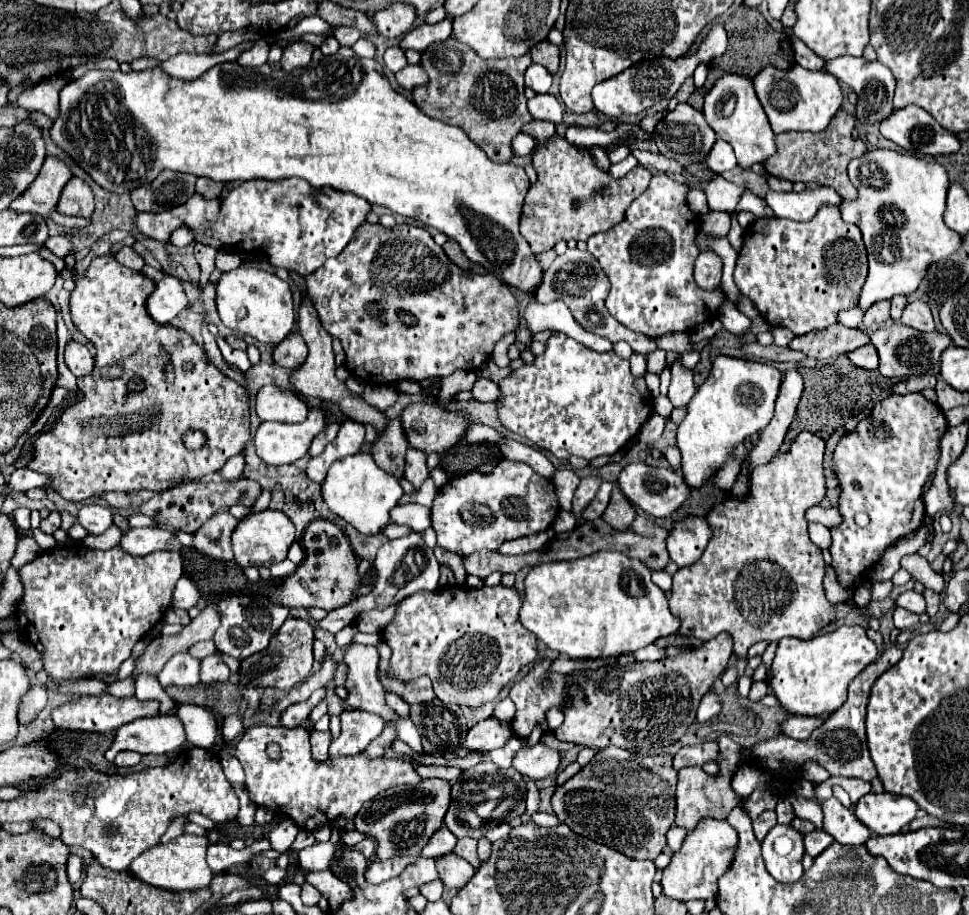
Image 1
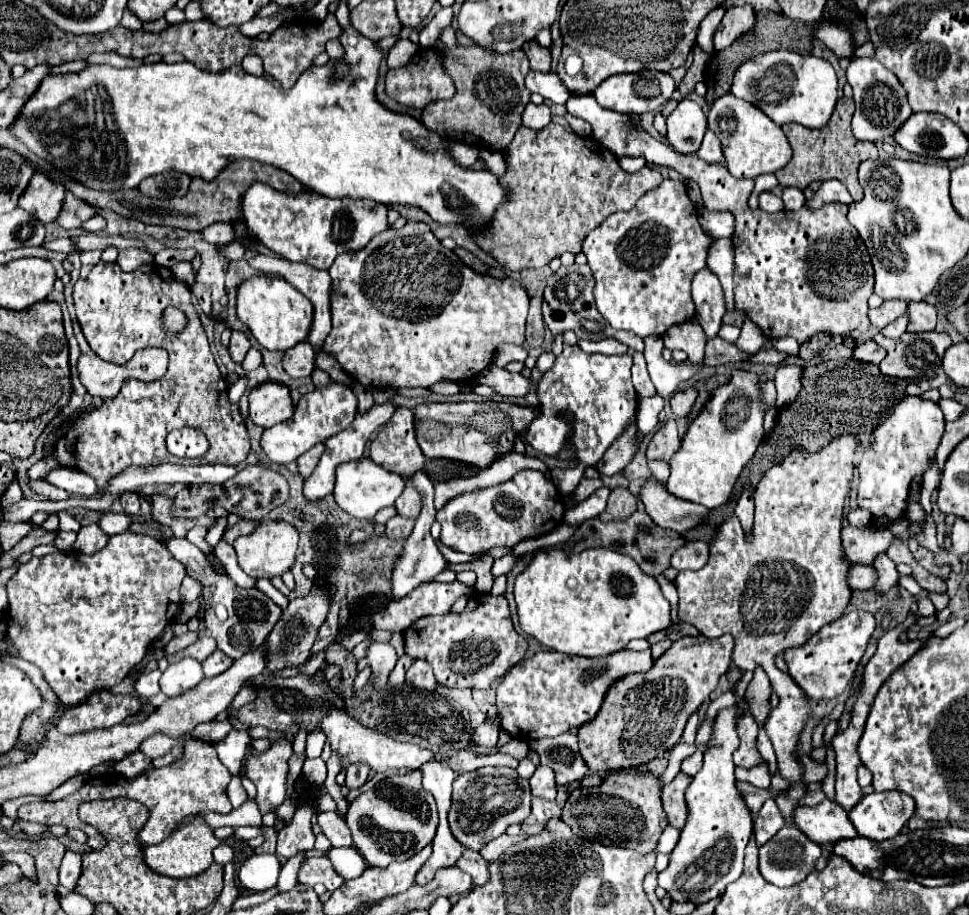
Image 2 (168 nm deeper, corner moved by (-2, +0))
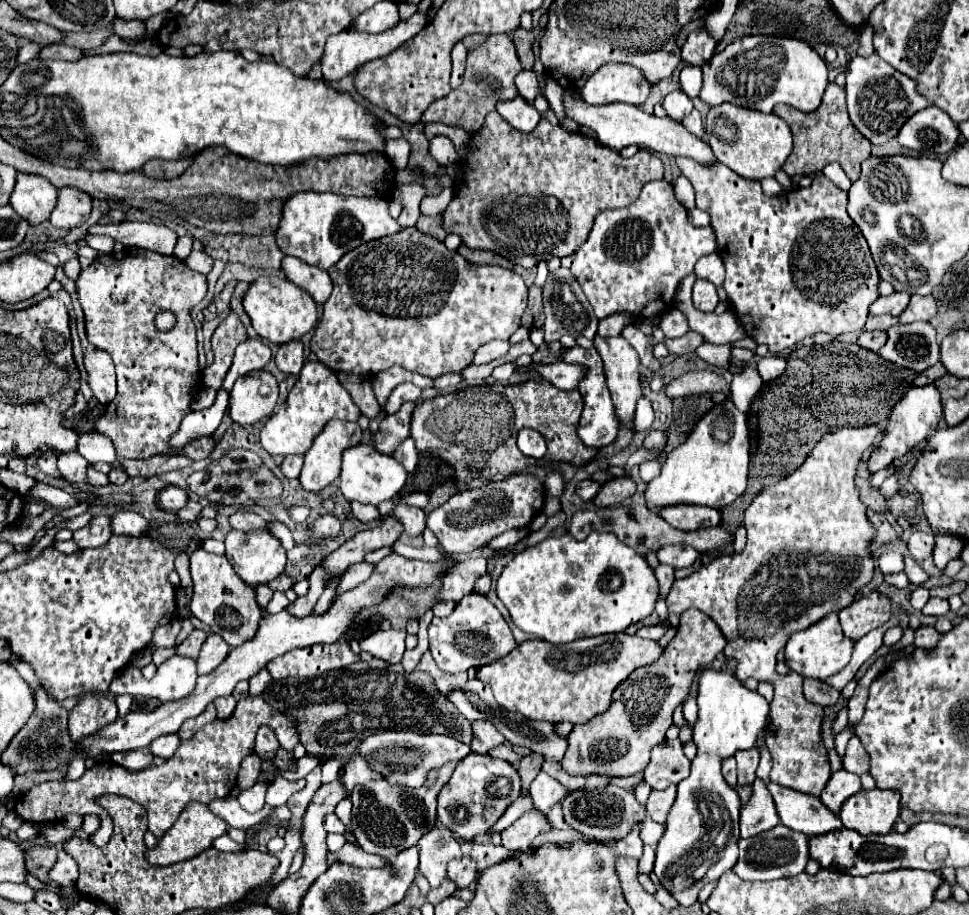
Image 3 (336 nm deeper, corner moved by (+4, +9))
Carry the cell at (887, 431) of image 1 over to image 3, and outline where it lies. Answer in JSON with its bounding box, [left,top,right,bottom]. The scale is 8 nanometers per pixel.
[868,385,944,473]

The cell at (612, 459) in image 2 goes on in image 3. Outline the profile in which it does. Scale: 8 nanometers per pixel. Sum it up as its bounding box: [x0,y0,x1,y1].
[594,337,642,423]

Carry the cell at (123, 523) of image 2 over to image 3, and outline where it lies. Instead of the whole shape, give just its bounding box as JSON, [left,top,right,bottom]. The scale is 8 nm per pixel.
[112,509,150,537]

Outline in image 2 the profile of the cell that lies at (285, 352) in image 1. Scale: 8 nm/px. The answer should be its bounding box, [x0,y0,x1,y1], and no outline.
[284,340,314,378]

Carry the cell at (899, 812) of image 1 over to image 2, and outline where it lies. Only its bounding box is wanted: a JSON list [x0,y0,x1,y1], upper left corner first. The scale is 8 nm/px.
[848,792,916,842]

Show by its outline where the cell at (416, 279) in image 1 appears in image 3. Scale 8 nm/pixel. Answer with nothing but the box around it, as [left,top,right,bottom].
[310,227,528,377]

